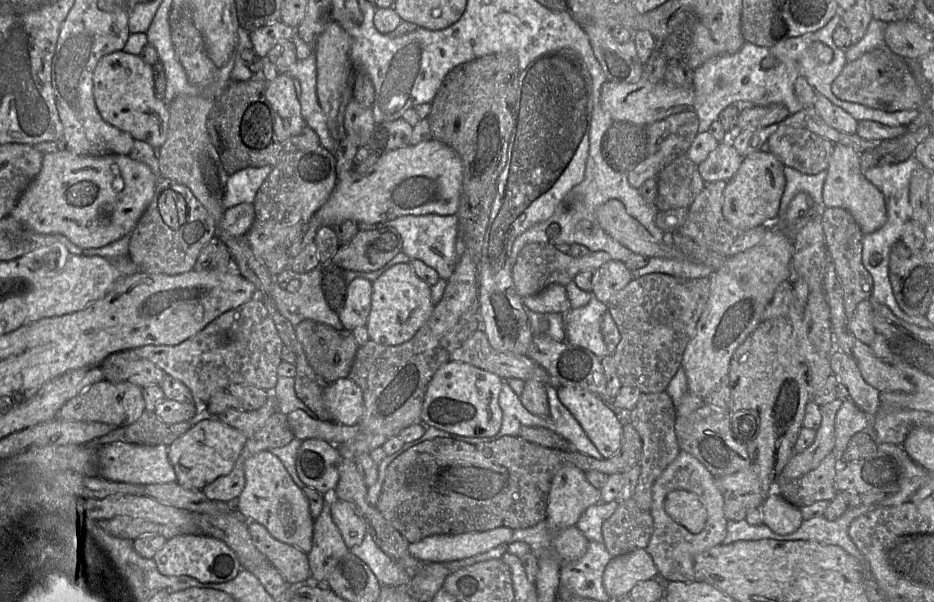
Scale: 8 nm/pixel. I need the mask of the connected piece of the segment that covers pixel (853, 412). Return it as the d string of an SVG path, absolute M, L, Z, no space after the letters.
M850 399L844 400L835 419L836 443L833 450L836 458L842 463L842 456L851 438L862 431L868 430L871 417Z

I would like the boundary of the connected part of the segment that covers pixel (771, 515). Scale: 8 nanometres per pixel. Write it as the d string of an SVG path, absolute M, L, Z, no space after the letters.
M775 490L767 495L761 506L761 513L763 523L780 535L797 531L804 521L800 508L789 503Z

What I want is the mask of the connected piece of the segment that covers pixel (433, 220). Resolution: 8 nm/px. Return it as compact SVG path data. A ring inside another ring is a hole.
M405 215L386 223L380 223L383 227L395 228L402 237L402 252L411 259L423 261L438 272L440 278L448 280L458 261L456 253L456 240L459 235L459 221L454 215Z

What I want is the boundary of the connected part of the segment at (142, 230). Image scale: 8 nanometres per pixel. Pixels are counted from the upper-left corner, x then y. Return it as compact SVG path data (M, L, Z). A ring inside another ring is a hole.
M160 179L147 209L131 232L129 258L140 269L152 274L177 275L193 270L201 249L217 235L217 224L205 207L182 184L169 179Z

